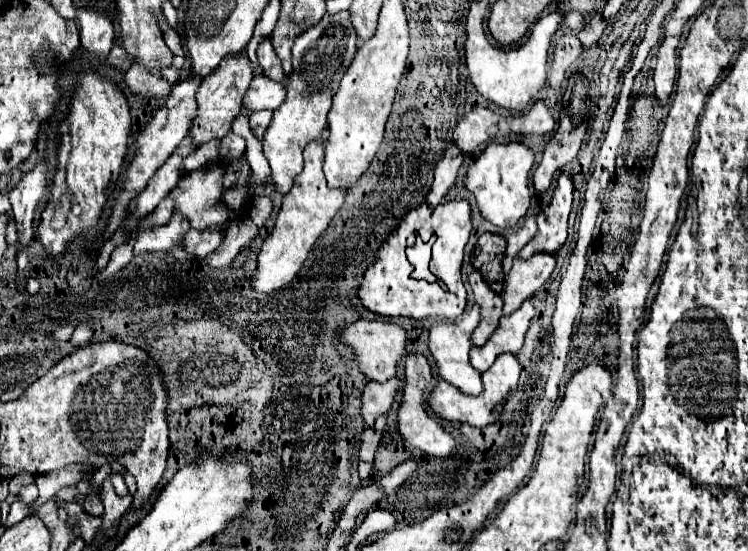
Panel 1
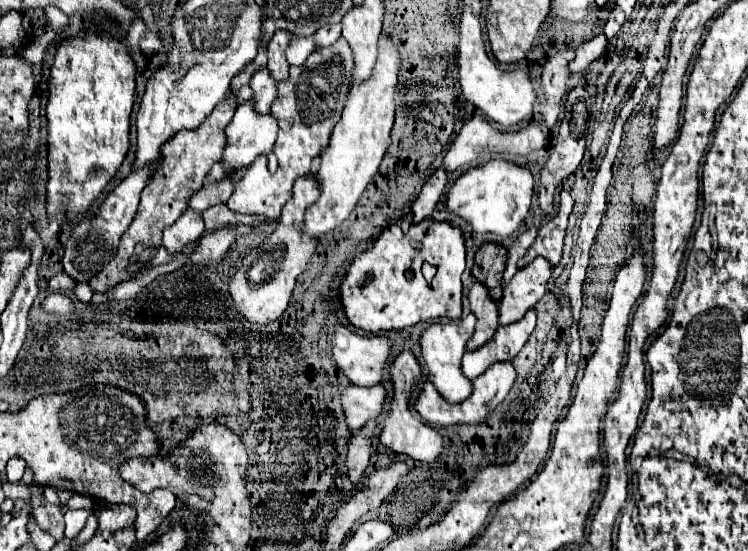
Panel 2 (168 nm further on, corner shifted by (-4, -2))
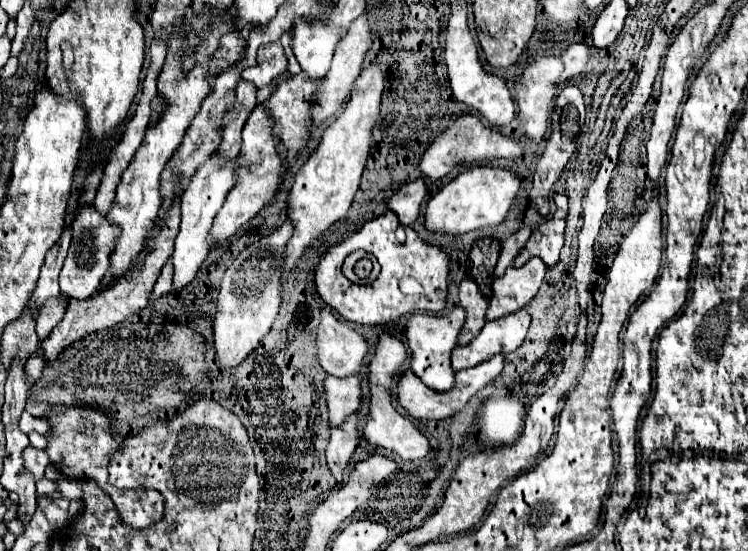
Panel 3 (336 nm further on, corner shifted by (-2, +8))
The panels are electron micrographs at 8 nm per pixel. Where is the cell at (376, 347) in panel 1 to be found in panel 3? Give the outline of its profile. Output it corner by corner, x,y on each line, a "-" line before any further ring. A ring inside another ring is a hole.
320,311
320,325
318,325
318,363
328,375
334,377
348,377
358,373
366,353
368,343
362,335
350,329
346,323
338,321
330,311

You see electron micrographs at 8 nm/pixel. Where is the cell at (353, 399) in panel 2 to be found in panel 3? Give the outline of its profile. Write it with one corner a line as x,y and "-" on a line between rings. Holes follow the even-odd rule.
332,377
324,379
324,393
326,393
326,407
328,419
332,425
342,425
348,415
356,413
360,407
362,391
360,391
360,377

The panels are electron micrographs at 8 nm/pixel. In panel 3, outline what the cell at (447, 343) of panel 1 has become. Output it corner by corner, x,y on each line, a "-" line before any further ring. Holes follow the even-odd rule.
454,307
450,313
444,315
430,315
430,313
414,313
406,321
406,339
410,349
410,369
418,375
428,387
436,391
448,391
454,385
454,371
450,367
450,353
456,347
458,333
464,325
464,309

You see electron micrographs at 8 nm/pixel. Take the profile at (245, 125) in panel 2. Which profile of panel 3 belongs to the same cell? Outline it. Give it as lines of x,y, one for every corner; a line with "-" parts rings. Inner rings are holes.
212,157
196,171
196,175
192,177
190,187
186,189
186,193
182,195
182,221
180,221
180,233
176,237
176,245
174,245
174,253
170,257
172,261
172,269
174,269
174,281
172,281
172,293
180,291
182,287
186,287
194,275
198,273
198,269
202,267
202,261
206,259
210,245
208,245
208,233
214,221
214,215
218,213
218,209
222,207
222,201
226,199
226,193
232,189
234,181
234,167
236,163
230,161
224,167
218,167
218,157

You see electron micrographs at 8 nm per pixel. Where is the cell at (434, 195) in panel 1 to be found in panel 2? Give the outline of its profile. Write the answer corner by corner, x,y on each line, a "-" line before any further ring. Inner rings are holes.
438,167
436,173
424,183
422,193
418,195
418,199
412,205
414,223
420,223
422,219
432,215
432,211
434,211
434,207
436,207
436,203
438,203
438,199
440,199
440,195
442,195
442,191
444,191
448,181
450,181
450,177
444,171
444,167

